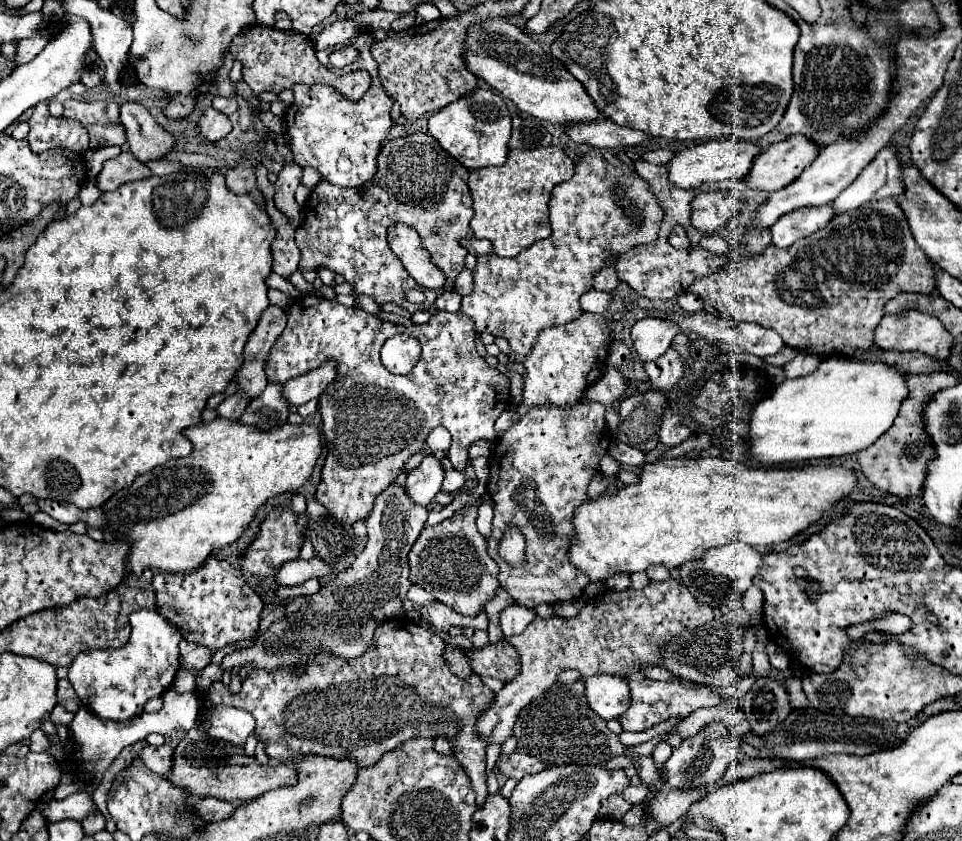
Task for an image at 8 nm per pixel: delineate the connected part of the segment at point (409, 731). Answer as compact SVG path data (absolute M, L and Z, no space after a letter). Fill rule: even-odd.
M394 617L390 621L384 621L376 627L374 631L374 639L372 639L372 649L368 649L362 657L354 657L350 661L344 661L340 657L334 657L332 653L318 653L318 655L312 655L304 667L302 667L302 673L296 673L296 669L276 669L274 673L264 673L262 669L254 669L248 673L248 677L244 679L242 683L242 689L238 693L232 693L222 681L216 681L212 683L212 687L208 689L206 693L206 705L234 705L234 707L246 707L246 711L254 713L254 719L256 719L256 729L254 729L254 735L258 739L258 743L264 745L264 751L268 753L268 757L276 763L284 763L284 761L292 761L296 759L298 755L306 755L306 753L318 753L318 755L332 755L332 757L352 757L354 761L358 761L360 767L370 767L374 765L386 751L392 751L396 749L398 745L402 745L404 741L412 739L412 737L440 737L440 735L448 735L452 737L452 751L456 755L456 759L460 761L460 765L464 767L464 771L468 773L470 781L472 781L472 787L476 791L476 803L478 807L482 803L486 803L486 797L488 797L488 787L486 787L486 743L480 741L474 733L474 725L476 725L476 719L490 707L490 703L494 701L494 693L482 685L480 677L476 673L472 673L470 681L462 681L458 679L450 669L448 665L444 663L444 659L440 657L442 653L442 639L434 633L430 633L426 627L414 623L412 619L400 619L400 617Z

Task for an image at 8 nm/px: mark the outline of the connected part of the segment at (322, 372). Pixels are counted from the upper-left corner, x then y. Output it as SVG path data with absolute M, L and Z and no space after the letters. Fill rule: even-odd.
M326 361L318 369L286 381L284 389L282 389L284 399L288 401L288 405L300 407L300 405L312 401L314 397L318 397L326 389L326 385L334 381L334 377L336 377L336 365L334 365L334 361Z

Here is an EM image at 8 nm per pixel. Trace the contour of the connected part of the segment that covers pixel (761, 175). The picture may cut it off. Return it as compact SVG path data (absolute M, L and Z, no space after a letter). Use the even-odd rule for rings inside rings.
M788 137L766 147L754 159L754 165L742 181L752 191L780 191L790 185L802 169L818 157L818 153L818 147L806 137Z

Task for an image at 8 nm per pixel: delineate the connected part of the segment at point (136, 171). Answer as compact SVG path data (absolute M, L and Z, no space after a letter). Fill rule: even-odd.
M124 151L120 157L104 161L104 167L96 177L96 187L100 191L114 191L122 183L144 179L144 177L150 177L150 169L138 163L130 151Z

